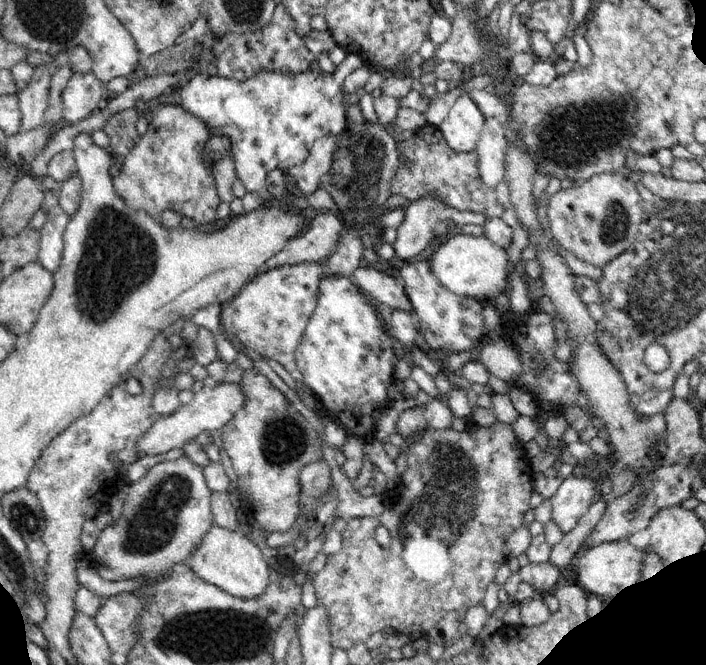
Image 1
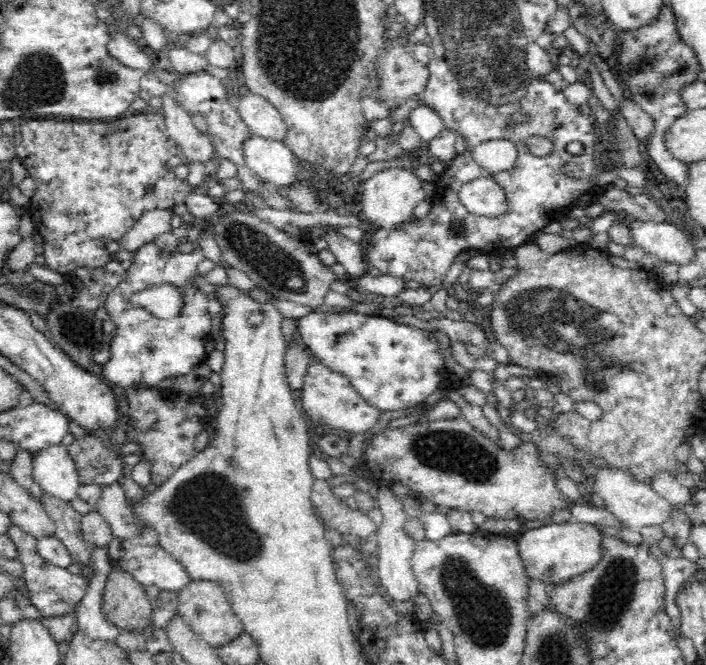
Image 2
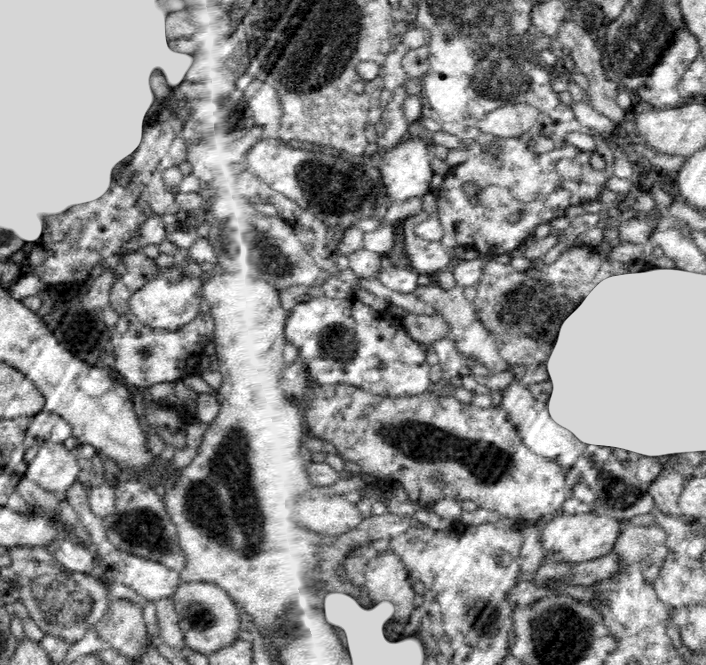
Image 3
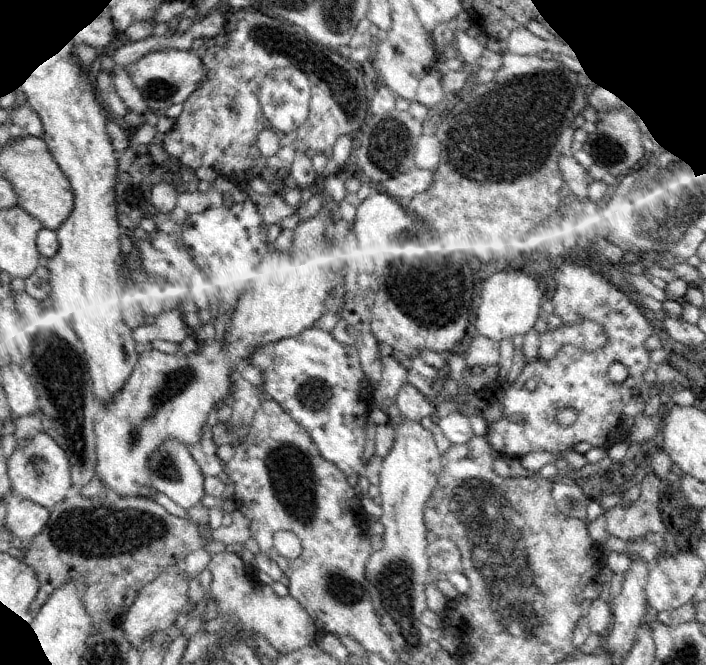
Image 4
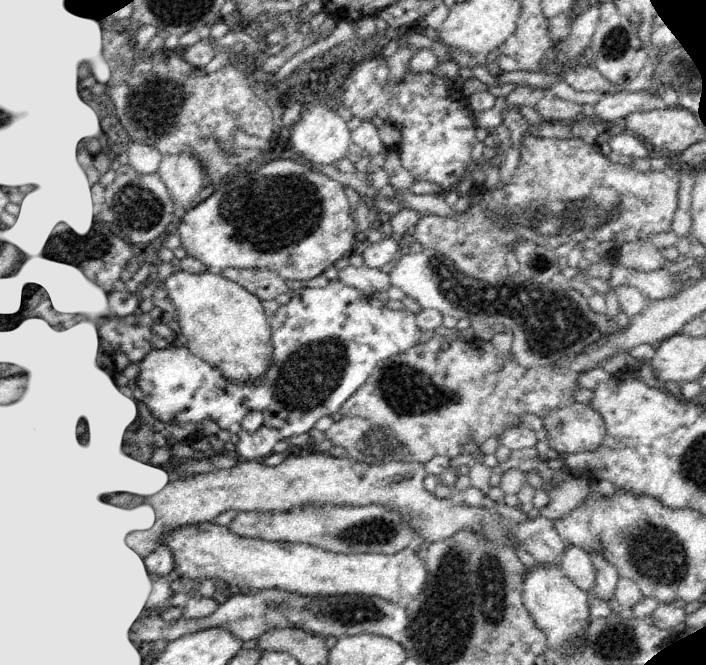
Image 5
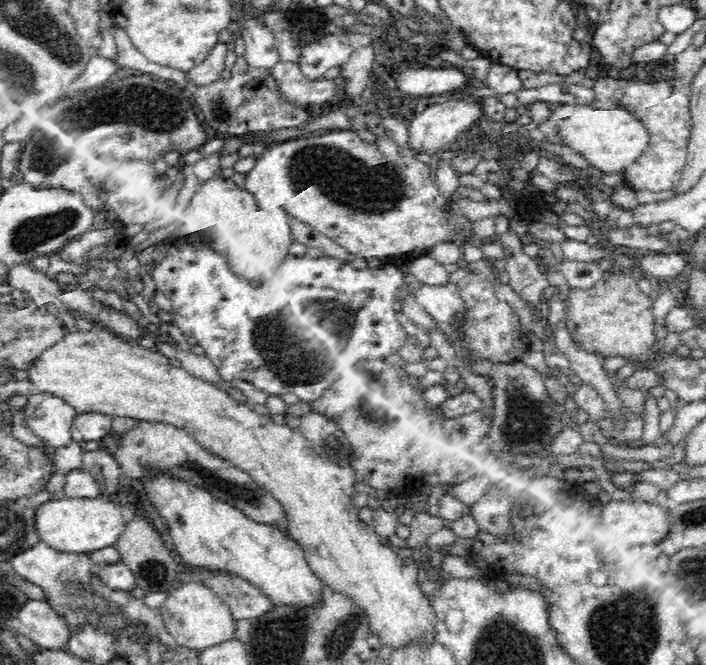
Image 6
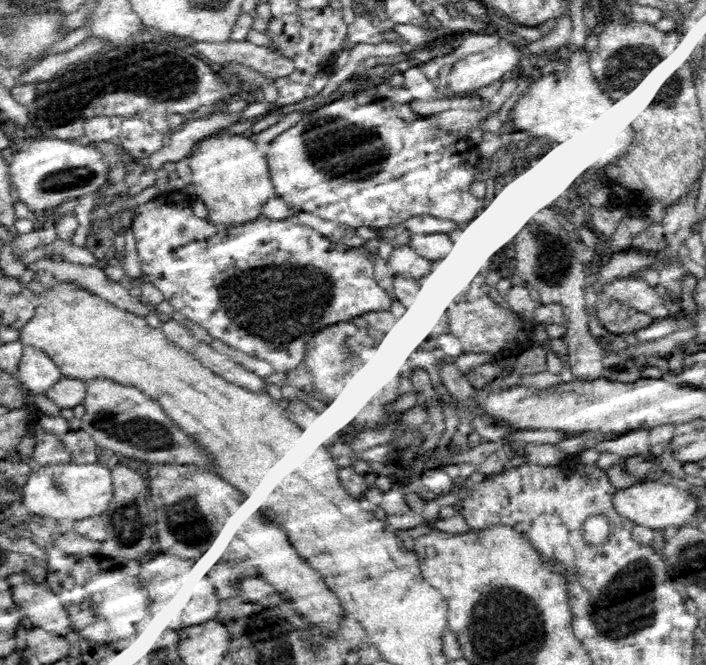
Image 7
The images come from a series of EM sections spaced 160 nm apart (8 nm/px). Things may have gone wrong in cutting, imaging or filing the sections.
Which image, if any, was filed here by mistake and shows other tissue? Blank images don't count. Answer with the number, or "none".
none

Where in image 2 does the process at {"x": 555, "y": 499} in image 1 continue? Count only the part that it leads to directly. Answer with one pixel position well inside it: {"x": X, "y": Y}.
{"x": 671, "y": 245}

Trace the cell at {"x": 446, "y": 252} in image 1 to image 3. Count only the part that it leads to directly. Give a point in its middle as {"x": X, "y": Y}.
{"x": 406, "y": 169}

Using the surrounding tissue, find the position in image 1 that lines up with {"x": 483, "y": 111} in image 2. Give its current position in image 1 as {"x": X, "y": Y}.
{"x": 614, "y": 313}

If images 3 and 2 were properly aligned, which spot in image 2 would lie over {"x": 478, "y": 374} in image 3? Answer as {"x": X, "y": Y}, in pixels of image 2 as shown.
{"x": 479, "y": 379}

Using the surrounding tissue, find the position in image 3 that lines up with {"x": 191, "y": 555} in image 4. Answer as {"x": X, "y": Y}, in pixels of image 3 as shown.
{"x": 375, "y": 559}

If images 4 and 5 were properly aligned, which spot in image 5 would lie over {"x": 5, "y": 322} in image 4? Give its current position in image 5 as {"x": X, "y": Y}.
{"x": 219, "y": 631}

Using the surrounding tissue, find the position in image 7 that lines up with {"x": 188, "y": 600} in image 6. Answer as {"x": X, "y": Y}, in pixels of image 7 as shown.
{"x": 170, "y": 568}

